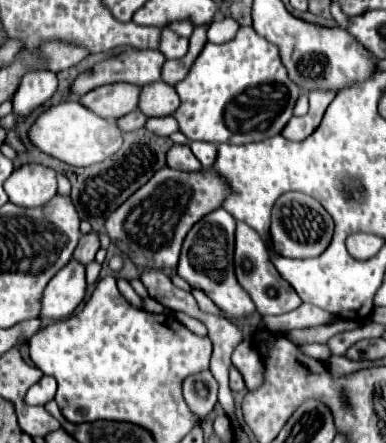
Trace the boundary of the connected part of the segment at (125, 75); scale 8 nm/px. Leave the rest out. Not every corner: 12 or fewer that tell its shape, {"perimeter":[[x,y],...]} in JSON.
{"perimeter":[[127,49],[69,85],[77,99],[107,83],[143,87],[161,79],[165,55]]}

